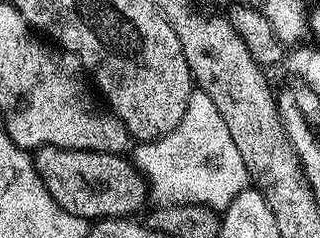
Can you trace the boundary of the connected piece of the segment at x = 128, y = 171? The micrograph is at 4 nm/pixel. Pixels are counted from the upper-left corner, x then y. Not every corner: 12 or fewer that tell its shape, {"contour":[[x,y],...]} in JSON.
{"contour":[[42,146],[56,204],[78,218],[134,216],[143,171],[122,154]]}

